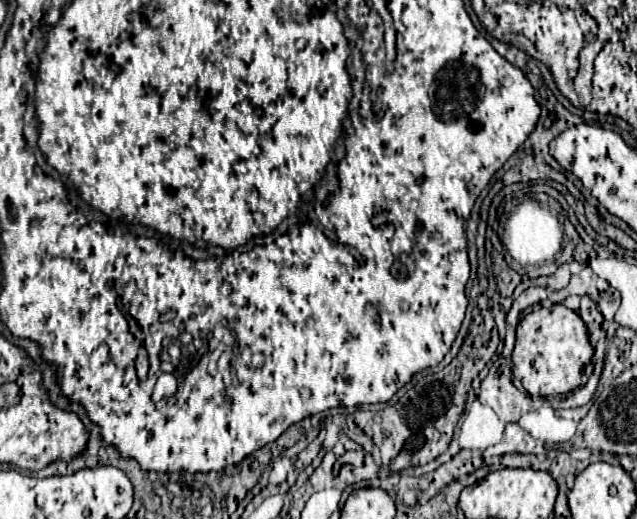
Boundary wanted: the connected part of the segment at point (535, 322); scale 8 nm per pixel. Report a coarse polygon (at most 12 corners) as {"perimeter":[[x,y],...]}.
{"perimeter":[[557,303],[517,325],[513,377],[531,397],[581,387],[593,357]]}

